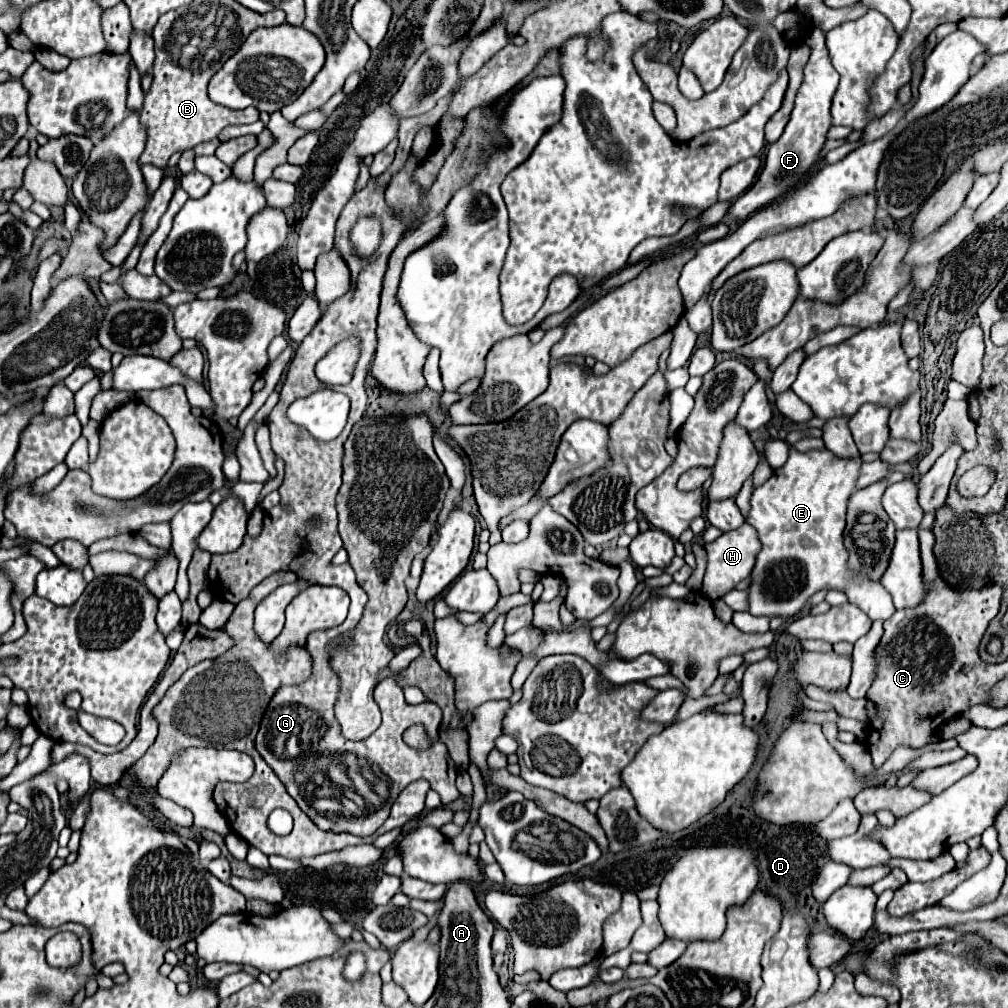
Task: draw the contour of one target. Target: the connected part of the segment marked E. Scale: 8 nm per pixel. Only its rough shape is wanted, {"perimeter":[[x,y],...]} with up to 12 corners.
{"perimeter":[[797,453],[755,489],[763,543],[749,613],[793,617],[837,589],[895,613],[849,569],[847,499],[861,457]]}

